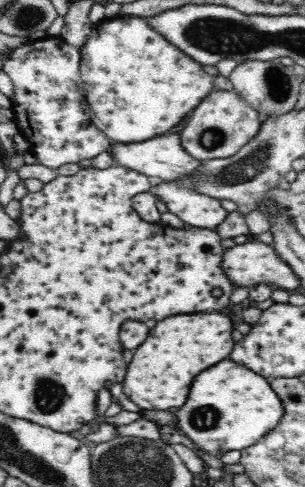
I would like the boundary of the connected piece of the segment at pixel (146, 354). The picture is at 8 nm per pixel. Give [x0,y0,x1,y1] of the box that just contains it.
[122,311,235,413]

